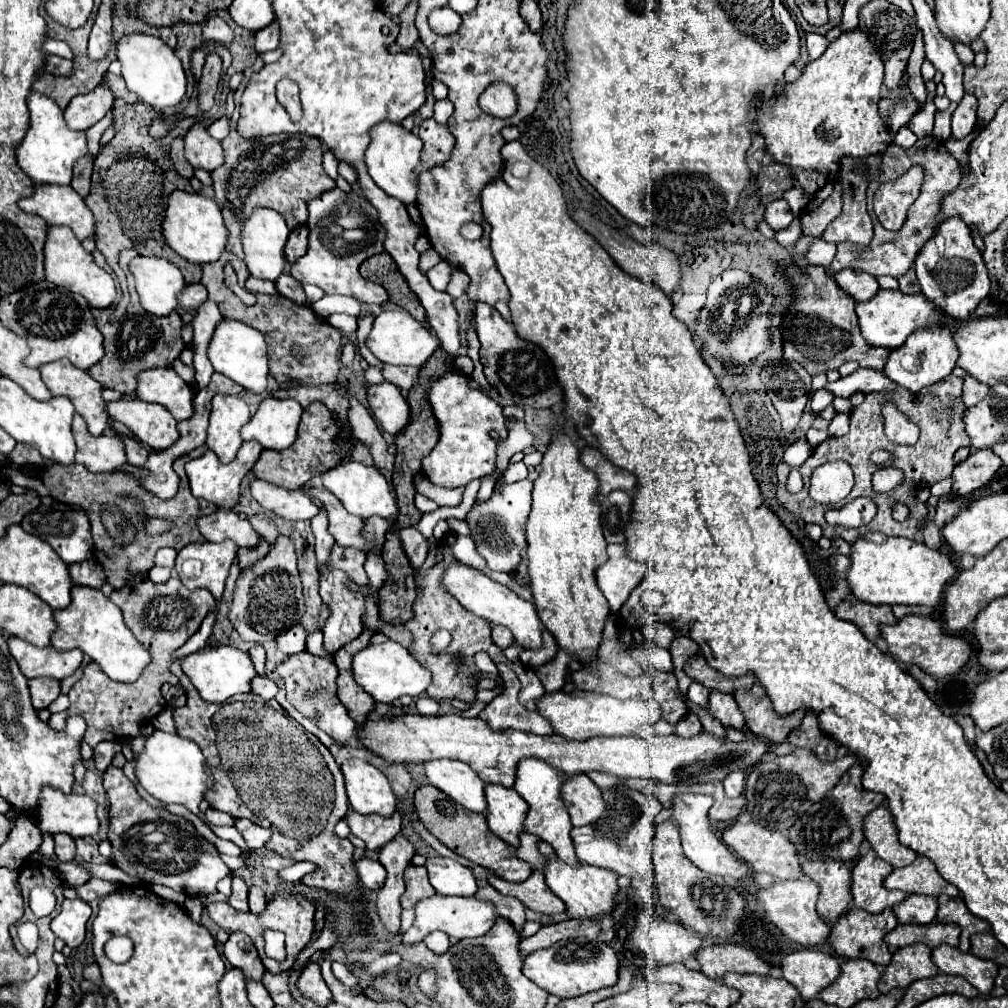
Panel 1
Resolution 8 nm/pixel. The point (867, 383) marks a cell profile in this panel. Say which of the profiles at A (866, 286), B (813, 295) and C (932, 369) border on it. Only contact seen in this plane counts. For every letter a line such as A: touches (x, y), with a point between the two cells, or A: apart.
A: apart
B: touches (871, 367)
C: touches (889, 377)

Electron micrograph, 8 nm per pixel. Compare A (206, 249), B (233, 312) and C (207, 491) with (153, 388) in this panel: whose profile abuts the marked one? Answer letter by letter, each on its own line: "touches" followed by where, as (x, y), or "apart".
A: apart
B: apart
C: apart

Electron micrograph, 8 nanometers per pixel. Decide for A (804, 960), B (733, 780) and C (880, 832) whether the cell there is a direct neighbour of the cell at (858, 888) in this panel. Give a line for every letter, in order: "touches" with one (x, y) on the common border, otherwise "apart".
A: apart
B: apart
C: touches (882, 858)

